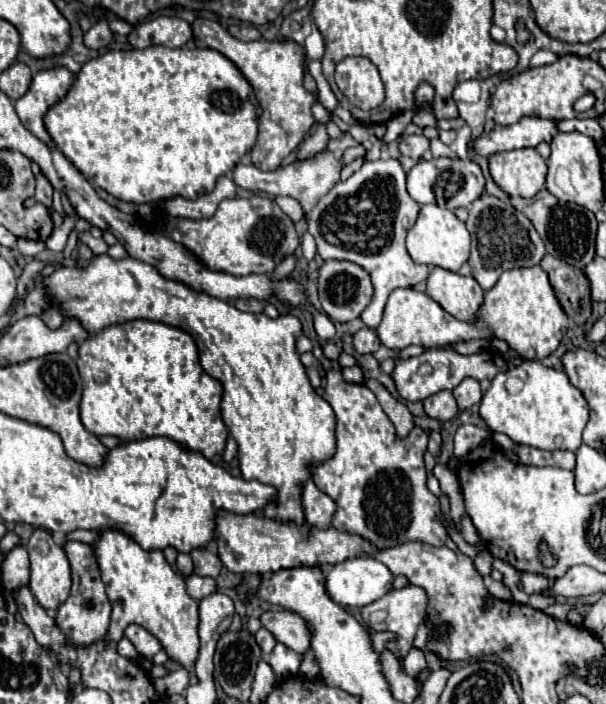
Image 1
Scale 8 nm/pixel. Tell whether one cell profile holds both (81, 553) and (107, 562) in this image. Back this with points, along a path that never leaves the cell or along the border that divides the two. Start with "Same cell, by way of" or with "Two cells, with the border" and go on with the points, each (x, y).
Two cells, with the border (91, 544), (96, 564), (98, 564), (100, 569), (101, 579), (104, 581), (106, 594), (112, 607), (110, 627), (106, 637)

